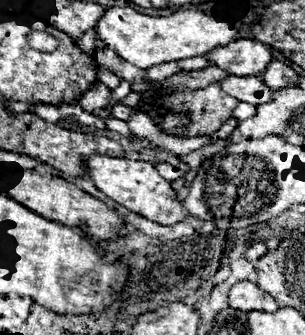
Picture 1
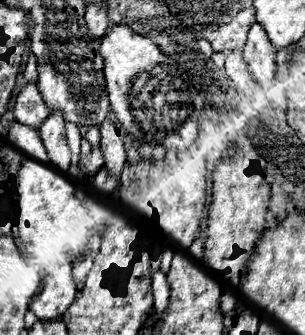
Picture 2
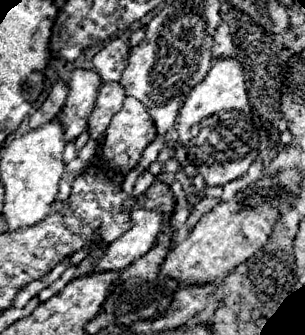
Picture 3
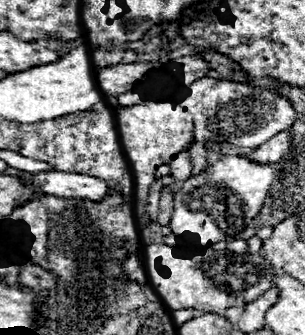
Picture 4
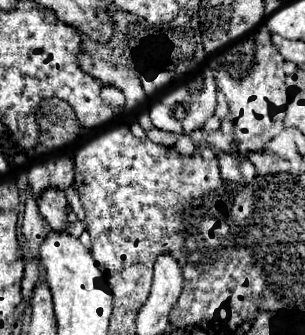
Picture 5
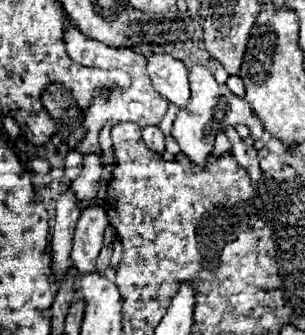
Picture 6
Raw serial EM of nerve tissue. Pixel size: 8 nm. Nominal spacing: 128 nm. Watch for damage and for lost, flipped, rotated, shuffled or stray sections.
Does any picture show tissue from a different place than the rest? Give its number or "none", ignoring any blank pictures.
none

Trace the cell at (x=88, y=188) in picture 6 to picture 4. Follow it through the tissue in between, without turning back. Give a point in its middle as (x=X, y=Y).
(x=244, y=116)

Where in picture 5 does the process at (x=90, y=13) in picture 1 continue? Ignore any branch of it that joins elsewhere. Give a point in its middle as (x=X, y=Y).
(x=43, y=327)

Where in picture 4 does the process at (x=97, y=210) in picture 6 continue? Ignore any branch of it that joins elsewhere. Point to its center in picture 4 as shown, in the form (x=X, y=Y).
(x=115, y=80)

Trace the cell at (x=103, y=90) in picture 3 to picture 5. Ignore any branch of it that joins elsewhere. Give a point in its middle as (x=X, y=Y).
(x=54, y=170)

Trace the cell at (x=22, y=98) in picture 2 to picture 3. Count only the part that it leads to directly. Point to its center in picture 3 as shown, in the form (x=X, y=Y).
(x=110, y=62)

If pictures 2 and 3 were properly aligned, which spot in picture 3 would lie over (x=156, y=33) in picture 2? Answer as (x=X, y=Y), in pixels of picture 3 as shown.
(x=262, y=76)

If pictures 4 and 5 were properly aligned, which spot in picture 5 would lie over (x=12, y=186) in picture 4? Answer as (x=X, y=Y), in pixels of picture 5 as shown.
(x=173, y=321)

